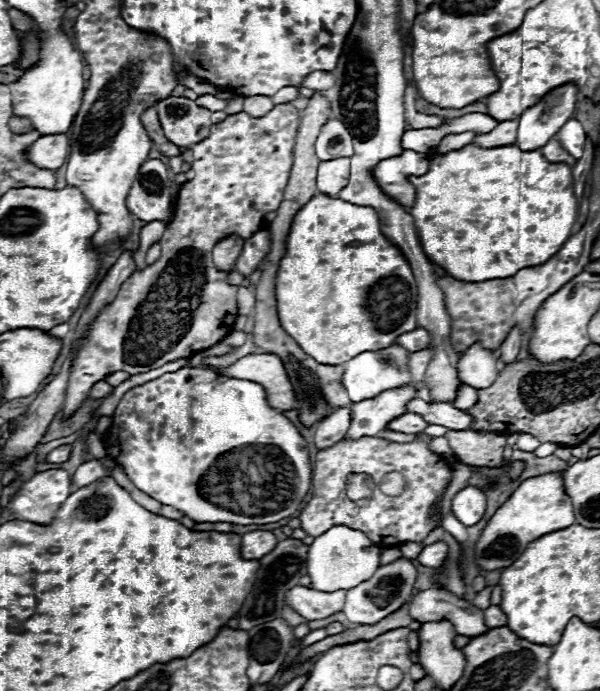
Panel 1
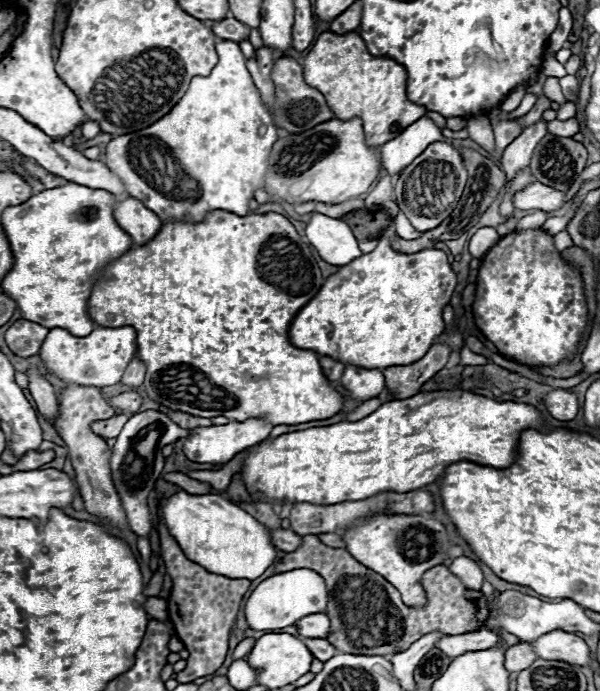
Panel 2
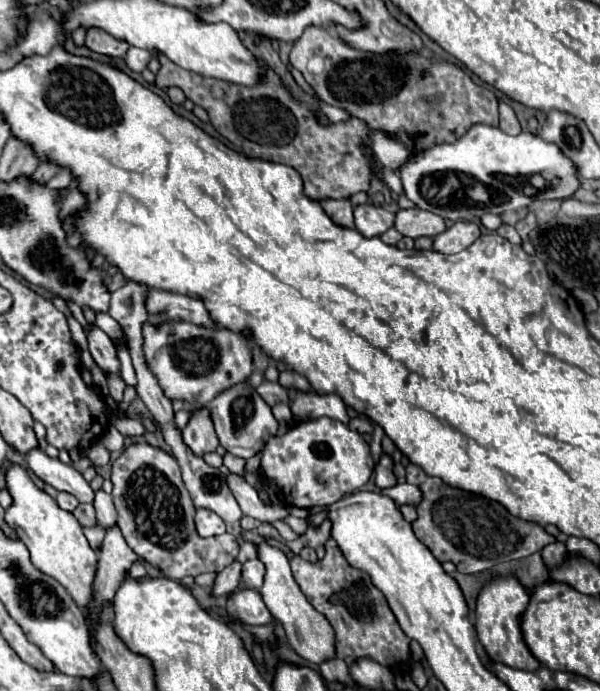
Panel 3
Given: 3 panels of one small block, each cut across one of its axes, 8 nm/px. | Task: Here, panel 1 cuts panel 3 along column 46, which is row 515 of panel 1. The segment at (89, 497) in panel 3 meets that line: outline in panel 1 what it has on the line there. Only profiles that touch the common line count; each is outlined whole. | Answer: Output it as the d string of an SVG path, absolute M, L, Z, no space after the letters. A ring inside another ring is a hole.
M466 486L452 498L452 512L464 526L474 526L486 512L486 496L480 488Z

